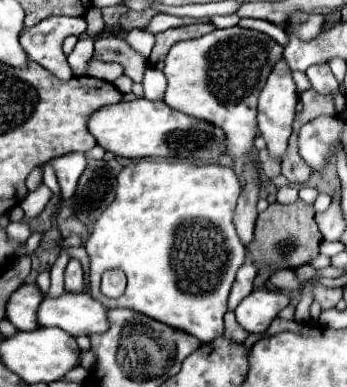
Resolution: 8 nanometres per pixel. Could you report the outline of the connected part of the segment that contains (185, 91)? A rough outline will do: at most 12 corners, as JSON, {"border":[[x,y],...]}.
{"border":[[232,26],[174,44],[164,102],[252,150],[256,104],[282,56]]}

